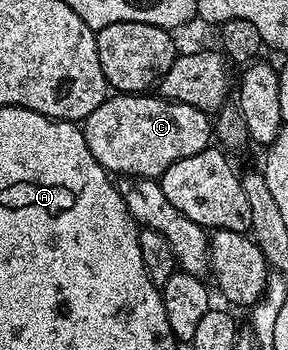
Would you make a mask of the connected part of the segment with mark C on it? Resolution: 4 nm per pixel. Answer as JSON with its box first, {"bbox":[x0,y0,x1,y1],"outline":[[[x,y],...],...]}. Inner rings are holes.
{"bbox":[81,95,213,179],"outline":[[[158,95],[108,96],[101,107],[82,122],[81,128],[89,151],[93,151],[93,159],[108,173],[125,177],[158,179],[177,159],[189,159],[189,155],[197,155],[213,141],[213,121],[208,114]]]}

